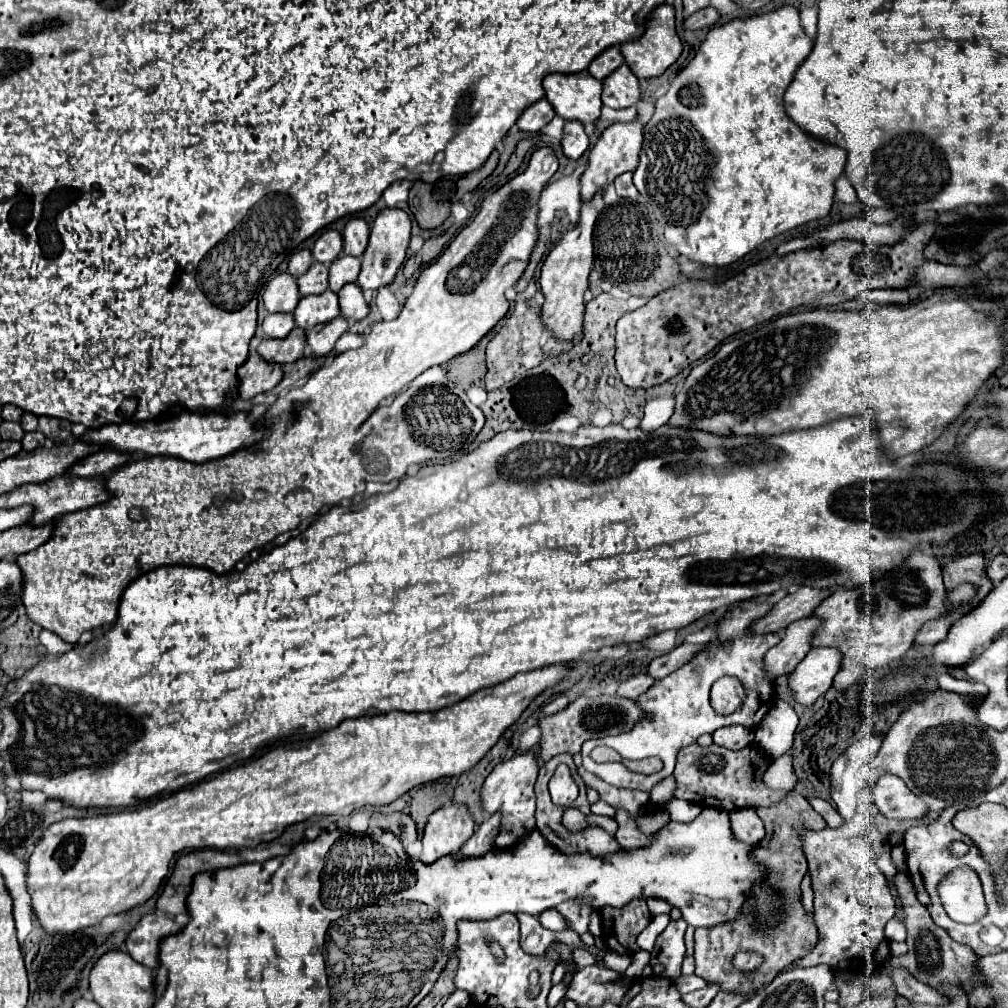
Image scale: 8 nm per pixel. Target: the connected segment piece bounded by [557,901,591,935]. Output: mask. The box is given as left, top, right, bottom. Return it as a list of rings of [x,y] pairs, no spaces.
[[[563,901],[563,905],[557,905],[557,911],[561,915],[565,915],[565,919],[569,921],[569,927],[575,929],[577,933],[587,933],[587,925],[591,921],[591,913],[587,913],[587,909],[583,909],[579,905],[579,901]]]

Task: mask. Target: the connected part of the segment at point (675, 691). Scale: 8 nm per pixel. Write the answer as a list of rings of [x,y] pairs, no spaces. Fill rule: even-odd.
[[[755,599],[755,601],[745,601],[741,607],[735,607],[729,615],[719,619],[713,625],[715,637],[705,645],[703,653],[697,653],[691,661],[687,661],[687,665],[679,667],[675,673],[667,675],[665,679],[659,679],[659,685],[653,685],[647,693],[643,693],[643,697],[635,699],[637,707],[643,711],[643,719],[637,721],[631,731],[595,739],[595,741],[583,745],[583,749],[581,749],[583,767],[609,785],[629,787],[629,789],[639,789],[639,791],[651,793],[651,789],[659,781],[673,775],[673,767],[675,767],[679,749],[695,743],[699,735],[713,733],[715,729],[727,727],[727,725],[743,725],[743,727],[755,729],[759,725],[759,721],[763,721],[763,717],[767,715],[771,705],[775,703],[775,679],[767,677],[767,669],[763,669],[763,657],[765,657],[767,649],[771,649],[779,643],[781,635],[767,633],[767,637],[759,637],[757,633],[747,633],[747,629],[751,629],[751,625],[761,615],[769,613],[769,609],[771,609],[771,603],[767,603],[765,599]],[[725,675],[741,679],[741,683],[747,689],[747,699],[739,711],[721,717],[709,705],[709,689],[719,677],[725,677]],[[597,745],[607,745],[607,747],[615,749],[621,757],[627,757],[627,759],[643,759],[649,755],[657,755],[665,767],[655,775],[639,775],[639,773],[627,771],[619,763],[601,765],[589,757],[591,749]]]

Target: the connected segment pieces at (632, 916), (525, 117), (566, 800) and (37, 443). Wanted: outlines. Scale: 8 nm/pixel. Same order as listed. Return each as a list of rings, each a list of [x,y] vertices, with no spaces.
[[[631,901],[631,905],[625,905],[623,909],[603,909],[603,917],[601,917],[603,939],[611,951],[619,955],[631,955],[639,949],[635,945],[635,939],[649,925],[649,921],[651,921],[651,913],[645,901]]]
[[[539,99],[535,101],[533,105],[529,105],[517,119],[517,127],[521,131],[527,131],[527,133],[537,133],[541,131],[551,119],[555,117],[555,111],[553,107],[545,101],[545,99]]]
[[[559,765],[549,783],[549,793],[552,802],[556,805],[571,805],[577,797],[577,785],[574,782],[567,765]]]
[[[27,431],[21,445],[25,451],[33,451],[37,447],[43,447],[43,441],[45,441],[45,435],[41,431]]]

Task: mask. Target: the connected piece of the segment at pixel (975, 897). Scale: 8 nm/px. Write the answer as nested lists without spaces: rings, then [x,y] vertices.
[[[971,867],[953,869],[943,883],[939,883],[937,891],[953,921],[975,923],[987,913],[979,875]]]

